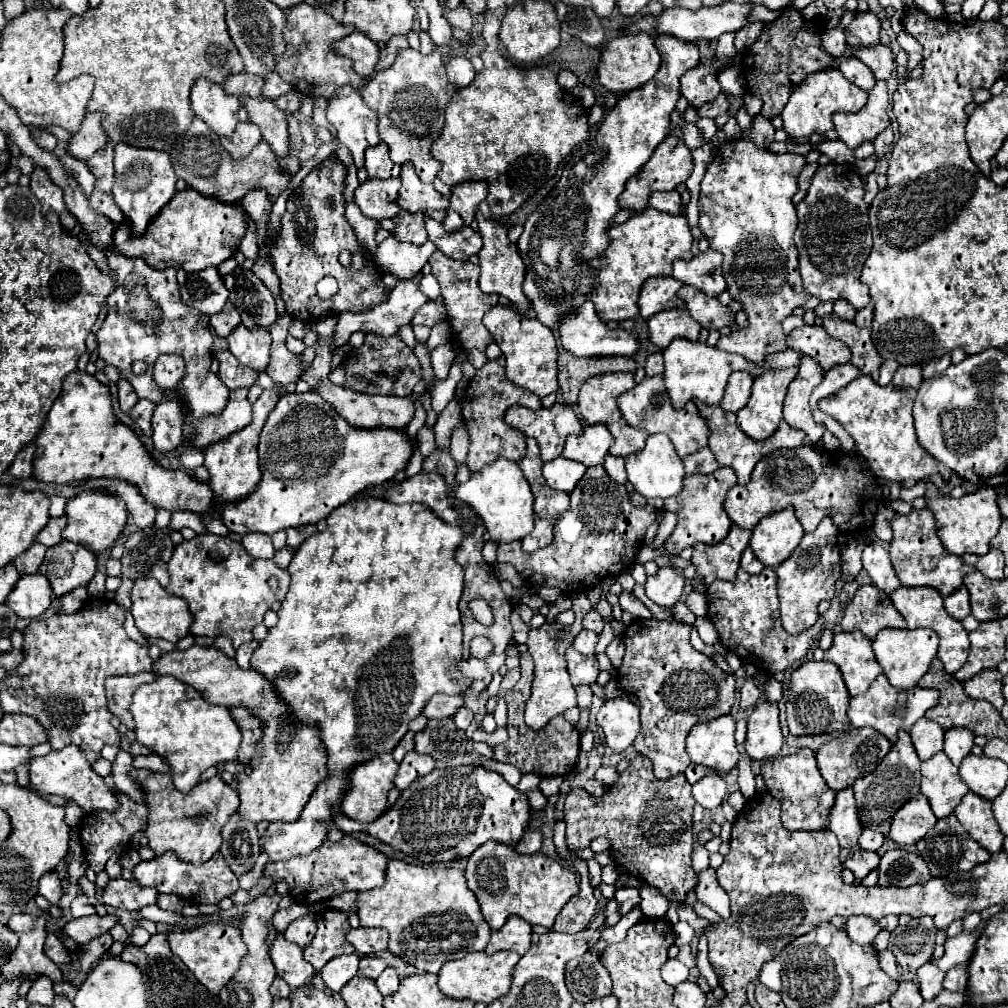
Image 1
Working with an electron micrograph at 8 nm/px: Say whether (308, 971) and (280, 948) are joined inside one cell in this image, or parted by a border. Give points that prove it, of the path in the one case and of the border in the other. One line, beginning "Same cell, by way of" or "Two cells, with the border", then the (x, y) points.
Same cell, by way of (288, 968)

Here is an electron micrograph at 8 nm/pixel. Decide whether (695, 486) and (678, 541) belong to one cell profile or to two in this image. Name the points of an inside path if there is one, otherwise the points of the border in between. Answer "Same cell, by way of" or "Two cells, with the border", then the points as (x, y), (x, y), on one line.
Same cell, by way of (690, 514), (688, 522), (678, 533)

